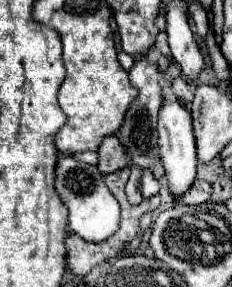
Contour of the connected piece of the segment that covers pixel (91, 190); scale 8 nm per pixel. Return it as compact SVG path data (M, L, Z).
M62 155L56 169L56 191L70 213L70 231L80 235L84 241L102 243L110 235L114 235L120 227L120 209L116 197L102 183L102 173L98 167L76 161L74 157Z

